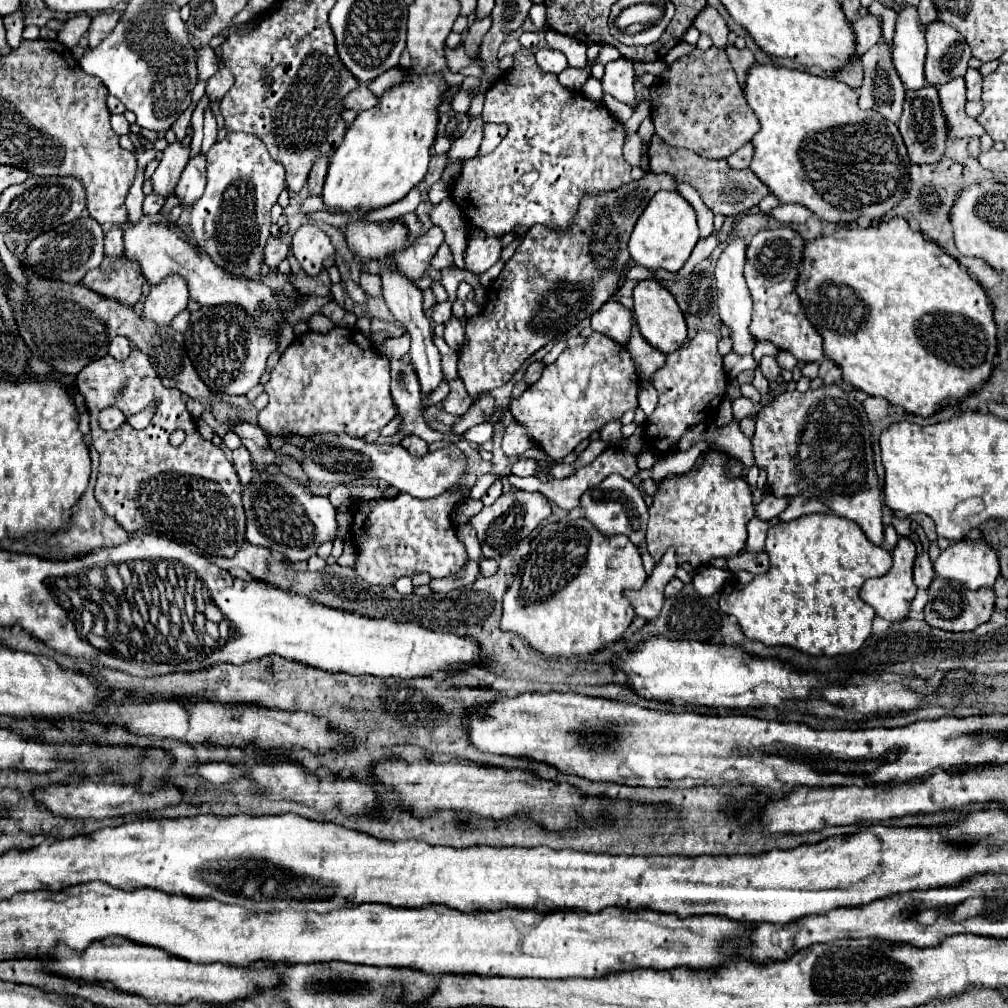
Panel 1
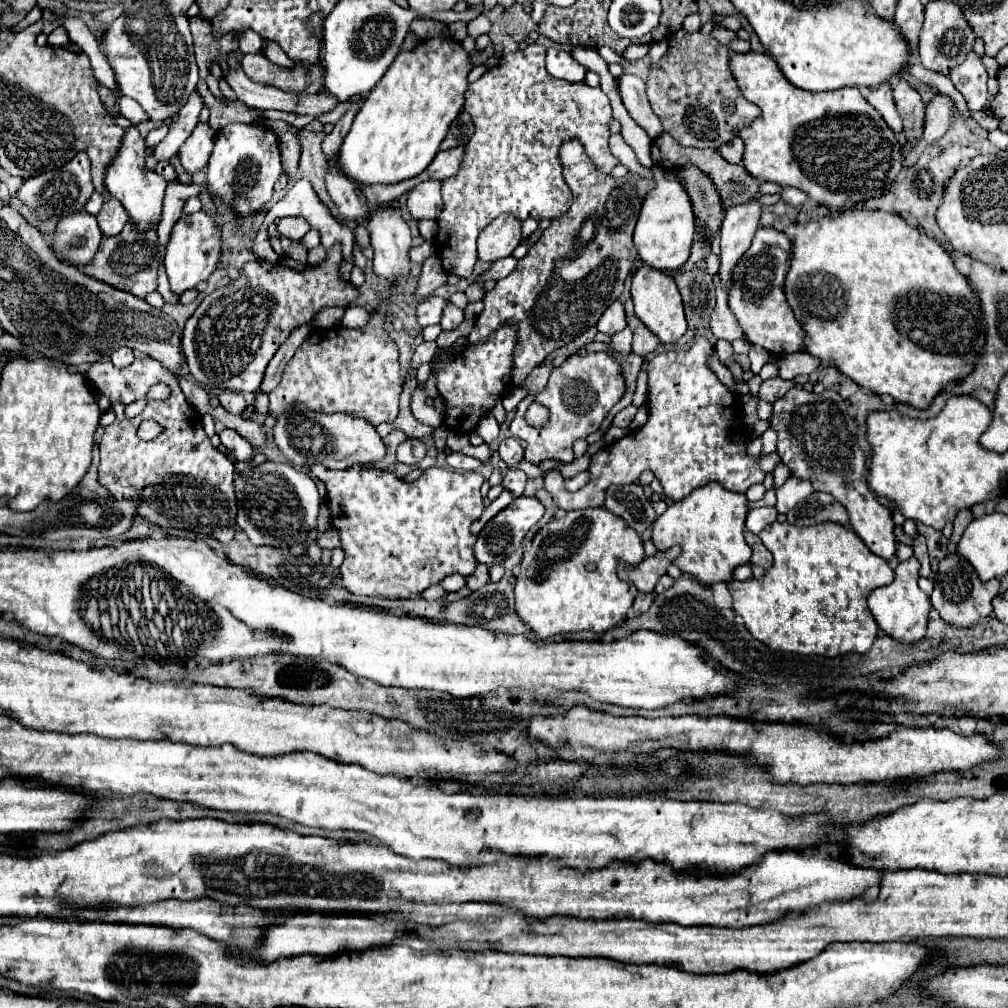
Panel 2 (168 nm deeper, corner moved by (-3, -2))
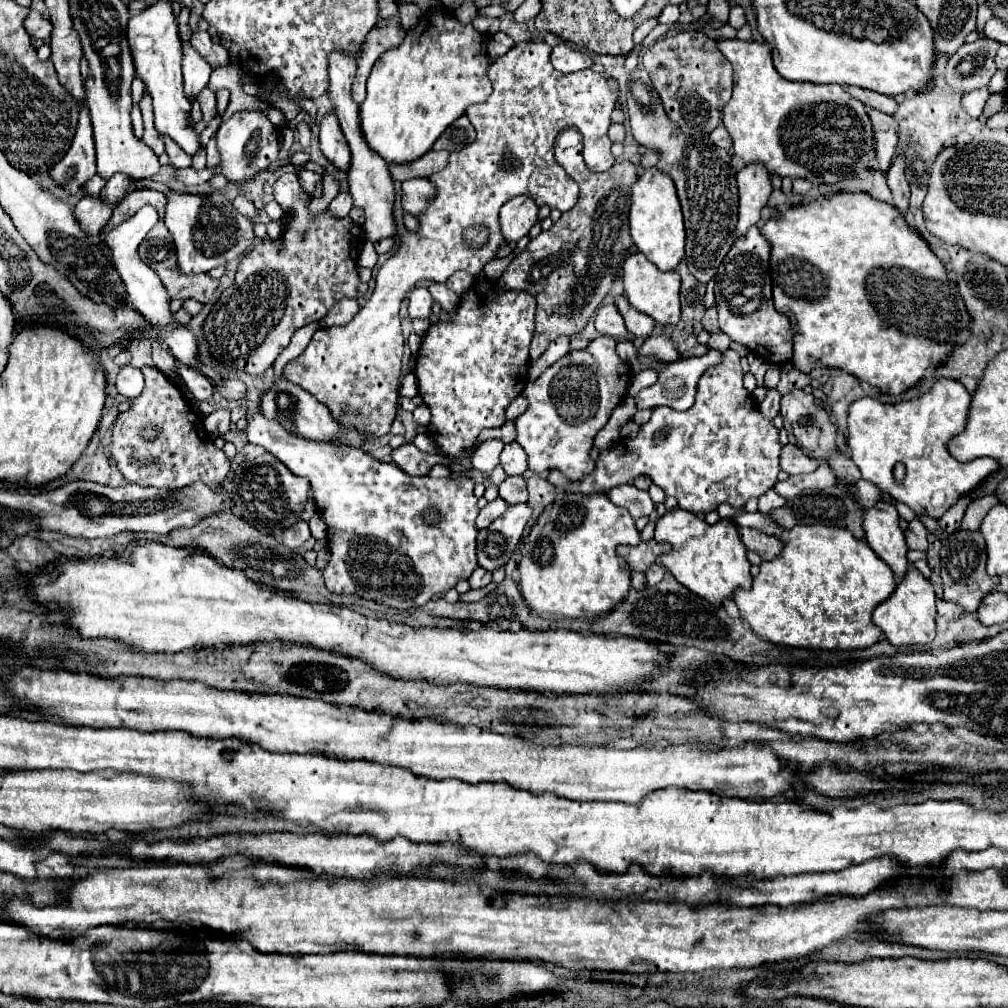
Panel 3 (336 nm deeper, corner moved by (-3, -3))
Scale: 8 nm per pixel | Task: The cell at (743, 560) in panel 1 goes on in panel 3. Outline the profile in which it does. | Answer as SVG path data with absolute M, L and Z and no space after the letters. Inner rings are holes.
M740 527L738 531L740 531L740 539L748 547L748 551L758 553L762 557L762 561L772 561L782 549L782 543L776 537L764 535L764 533L760 533L756 529L748 529L748 527Z

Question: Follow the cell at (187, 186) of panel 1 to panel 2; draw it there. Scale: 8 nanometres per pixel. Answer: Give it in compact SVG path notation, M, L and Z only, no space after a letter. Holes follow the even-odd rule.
M198 122L184 146L180 146L180 160L182 166L190 172L196 174L202 166L206 166L210 154L212 154L212 142L216 138L216 130L210 128L208 122Z

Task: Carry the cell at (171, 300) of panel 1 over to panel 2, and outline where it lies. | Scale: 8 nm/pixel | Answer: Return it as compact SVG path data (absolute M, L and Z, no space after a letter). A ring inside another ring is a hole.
M194 212L194 214L182 214L170 234L170 240L166 244L166 274L170 278L170 286L176 294L182 294L188 288L196 288L200 280L208 280L212 272L218 268L218 256L222 250L220 242L220 224L214 222L206 212Z

